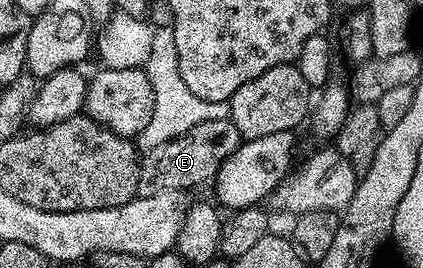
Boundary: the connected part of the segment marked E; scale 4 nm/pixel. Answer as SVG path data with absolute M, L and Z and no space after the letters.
M229 118L198 123L180 137L156 145L141 156L138 188L157 193L162 190L190 189L204 182L207 184L218 174L223 161L232 157L232 153L236 153L239 142L240 136L236 125L232 125Z

